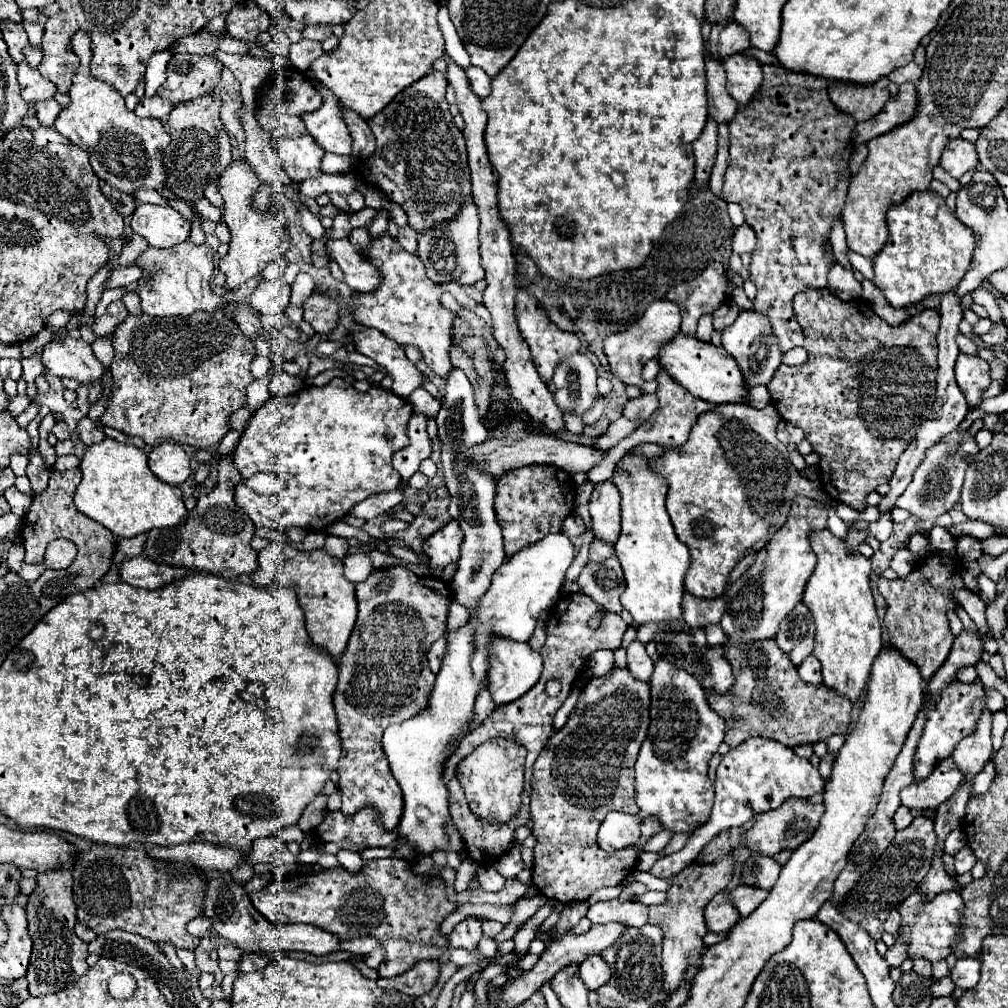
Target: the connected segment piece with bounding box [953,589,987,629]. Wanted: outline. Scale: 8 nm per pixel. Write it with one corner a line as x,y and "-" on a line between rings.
957,589
953,593
955,601
959,603
959,607
963,607
967,611
967,615
973,619
975,625
979,627
987,627
987,619
985,619
985,603
981,601
981,597
969,589

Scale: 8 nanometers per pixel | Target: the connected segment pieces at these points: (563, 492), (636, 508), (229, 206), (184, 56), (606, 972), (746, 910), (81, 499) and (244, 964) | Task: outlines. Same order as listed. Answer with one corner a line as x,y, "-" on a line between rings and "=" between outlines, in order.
525,465
503,473
495,481
495,513
503,529
507,555
543,539
549,531
559,533
563,519
575,507
575,491
573,477
555,465
=
625,453
613,471
611,483
621,495
621,533
615,543
615,555
623,567
627,585
621,595
621,605
633,615
637,625
649,621
675,621
683,613
683,577
691,557
677,539
669,513
665,511
669,485
653,471
649,459
637,453
=
233,159
233,163
221,173
219,177
219,193
225,201
223,205
223,221
229,227
231,243
229,253
221,257
219,269
227,277
229,291
235,291
241,283
249,281
251,277
259,275
265,265
283,257
289,249
289,219
283,215
281,209
267,209
259,211
253,207
253,195
257,193
261,181
255,175
253,167
245,159
=
175,53
169,61
169,67
167,67
167,81
159,87
159,97
165,97
169,99
173,105
179,105
179,103
187,103
191,99
197,99
197,97
203,97
203,95
209,95
215,91
219,79
221,79
221,69
223,69
223,63
217,61
215,57
211,55
189,55
189,53
=
593,955
593,957
587,957
581,965
579,965
579,977
581,981
585,983
585,987
589,991
597,991
599,987
607,985
609,979
611,979
611,969
609,965
599,957
599,955
=
739,885
731,891
731,901
739,909
741,917
751,915
759,903
767,899
767,891
759,887
749,887
749,885
=
103,439
87,447
81,459
81,483
73,503
79,513
97,521
117,537
135,537
153,527
175,527
187,519
181,489
159,481
147,467
147,455
129,443
=
245,953
241,957
241,961
237,963
237,971
239,973
251,973
251,971
259,971
263,967
267,967
273,959
271,957
263,957
263,955
253,955
253,953

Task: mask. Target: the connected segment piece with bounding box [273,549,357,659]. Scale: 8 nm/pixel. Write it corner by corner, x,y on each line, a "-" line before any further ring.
291,549
281,559
279,571
273,581
297,593
299,603
305,611
307,633
317,645
325,647
335,659
339,659
339,653
343,653
347,645
347,637
351,635
357,617
355,585
347,581
343,575
343,561
327,555
325,549
313,549
313,551

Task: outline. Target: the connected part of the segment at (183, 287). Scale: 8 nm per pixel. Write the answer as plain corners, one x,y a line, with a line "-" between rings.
191,241
179,243
171,249
155,249
149,247
143,255
135,259
137,267
143,269
143,281
149,289
135,289
141,301
141,311
153,317
177,317
177,315
191,315
199,309
211,311
215,307
221,307
223,301
219,295
215,295
209,287
211,275
213,275
213,251
203,245
193,245

